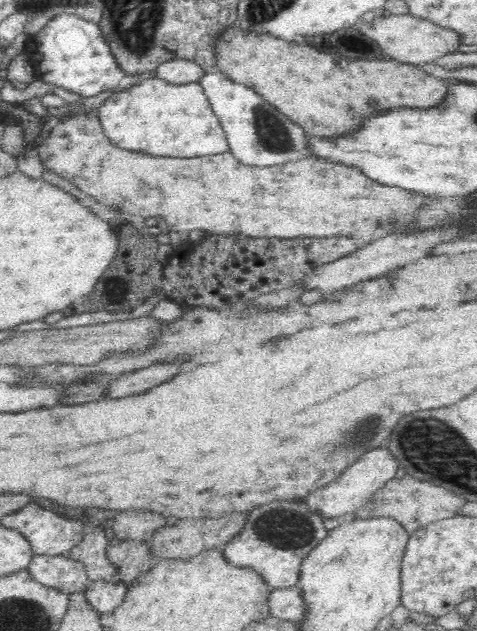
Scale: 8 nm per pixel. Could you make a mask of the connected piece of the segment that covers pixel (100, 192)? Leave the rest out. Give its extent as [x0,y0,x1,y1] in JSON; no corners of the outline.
[38,112,425,243]

